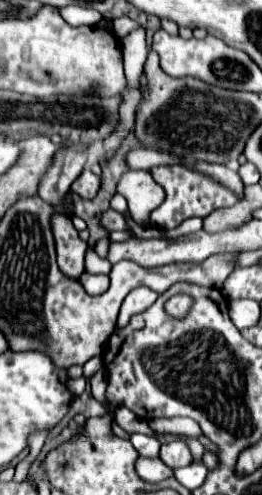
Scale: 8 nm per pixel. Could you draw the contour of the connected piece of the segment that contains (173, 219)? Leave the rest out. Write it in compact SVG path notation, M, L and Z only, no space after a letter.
M168 165L168 167L152 167L152 177L156 183L160 183L166 191L166 199L164 203L152 211L150 215L150 223L154 227L162 227L162 229L174 229L178 227L184 219L190 219L190 217L206 217L210 215L212 211L216 209L222 209L222 207L232 207L238 199L236 195L214 183L212 179L196 173L196 171L190 171L186 167L180 167L180 165Z

